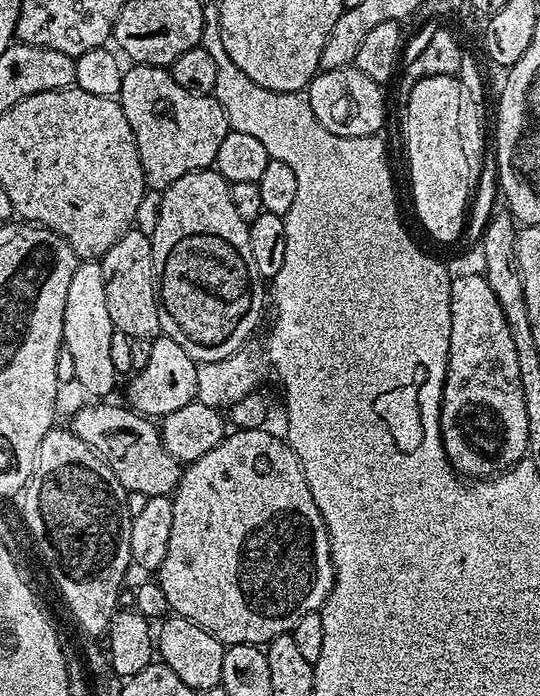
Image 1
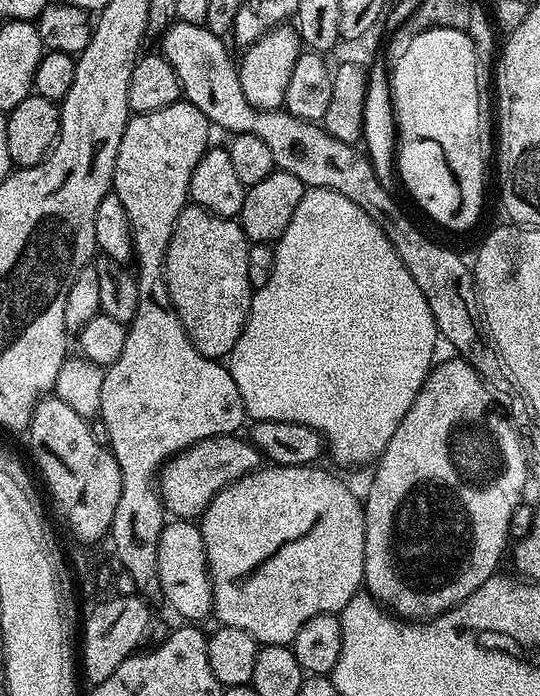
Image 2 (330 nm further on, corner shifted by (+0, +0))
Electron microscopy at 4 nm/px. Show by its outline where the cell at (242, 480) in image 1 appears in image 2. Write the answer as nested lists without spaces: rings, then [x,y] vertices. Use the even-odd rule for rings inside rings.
[[[261,466],[256,471],[246,474],[242,478],[238,478],[233,484],[228,484],[217,496],[210,502],[210,506],[206,506],[203,516],[199,517],[200,533],[202,534],[202,542],[206,546],[206,558],[208,559],[208,575],[210,577],[210,599],[212,601],[212,611],[215,619],[220,619],[219,623],[225,628],[233,628],[234,630],[246,630],[246,634],[250,634],[257,642],[257,645],[265,644],[286,644],[291,645],[292,639],[298,634],[298,630],[302,630],[302,626],[306,626],[306,622],[310,622],[310,618],[314,618],[318,614],[326,614],[327,612],[339,614],[344,607],[350,602],[350,598],[354,598],[362,588],[364,583],[364,505],[361,497],[355,496],[342,481],[336,476],[331,476],[326,469],[321,466]]]

